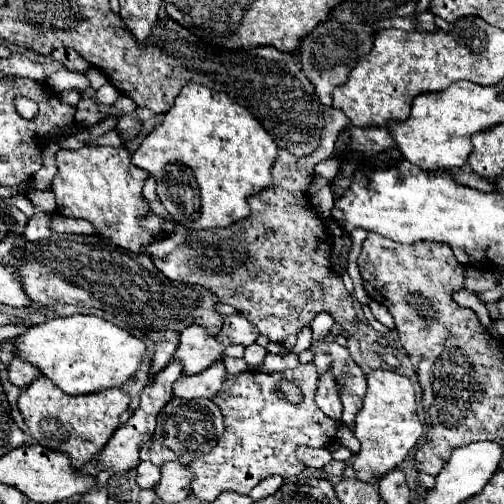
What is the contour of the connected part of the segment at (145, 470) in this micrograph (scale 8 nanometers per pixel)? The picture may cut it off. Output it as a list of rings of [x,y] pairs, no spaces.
[[[141,462],[141,464],[137,466],[137,484],[139,484],[141,488],[153,490],[155,484],[159,482],[159,476],[161,476],[161,466],[147,464],[147,462]]]

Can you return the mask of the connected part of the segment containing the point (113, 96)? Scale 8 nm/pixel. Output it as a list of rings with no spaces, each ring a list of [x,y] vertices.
[[[107,82],[105,86],[101,86],[101,88],[95,92],[95,98],[97,98],[101,104],[114,104],[120,95],[121,92],[113,86],[111,82]]]

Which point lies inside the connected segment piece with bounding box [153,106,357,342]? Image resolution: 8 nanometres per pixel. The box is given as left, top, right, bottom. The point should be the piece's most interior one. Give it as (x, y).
(285, 252)

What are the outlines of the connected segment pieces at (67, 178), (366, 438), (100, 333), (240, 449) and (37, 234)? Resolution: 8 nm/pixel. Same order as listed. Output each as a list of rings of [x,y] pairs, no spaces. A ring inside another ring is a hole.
[[[83,146],[73,152],[59,150],[57,168],[51,188],[57,196],[57,212],[69,218],[89,220],[101,238],[131,252],[143,252],[143,248],[153,242],[153,236],[137,224],[137,216],[145,214],[141,188],[149,174],[131,164],[131,154],[125,148]]]
[[[371,370],[367,374],[367,394],[363,398],[363,408],[355,416],[355,438],[361,442],[359,454],[353,458],[355,476],[363,482],[373,476],[383,476],[395,470],[417,440],[423,434],[423,426],[417,418],[415,390],[407,376],[395,370]]]
[[[93,314],[53,318],[31,326],[15,338],[17,352],[35,364],[43,376],[67,394],[91,394],[103,388],[123,386],[139,370],[147,346],[141,338]]]
[[[313,362],[275,374],[263,374],[257,370],[247,370],[237,376],[229,374],[221,392],[213,398],[225,416],[225,432],[207,456],[189,464],[195,472],[191,484],[193,494],[203,502],[211,502],[223,490],[249,494],[253,486],[273,474],[283,478],[299,474],[303,466],[295,458],[295,448],[299,444],[327,448],[335,442],[339,428],[335,420],[329,420],[329,416],[317,408],[313,400],[315,388],[317,380]],[[275,378],[293,380],[303,390],[303,404],[275,404]]]
[[[35,208],[33,218],[29,218],[29,224],[25,228],[25,238],[35,242],[35,240],[43,240],[49,238],[51,232],[51,218],[55,216],[55,212],[43,212],[41,208]]]

